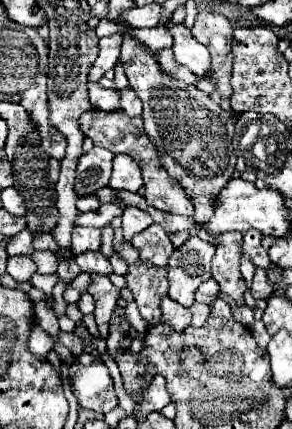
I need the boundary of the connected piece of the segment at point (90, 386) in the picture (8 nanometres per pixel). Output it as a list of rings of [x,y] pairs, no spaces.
[[[89,353],[73,359],[69,369],[69,385],[79,401],[79,407],[109,413],[117,405],[113,377],[103,361]]]

